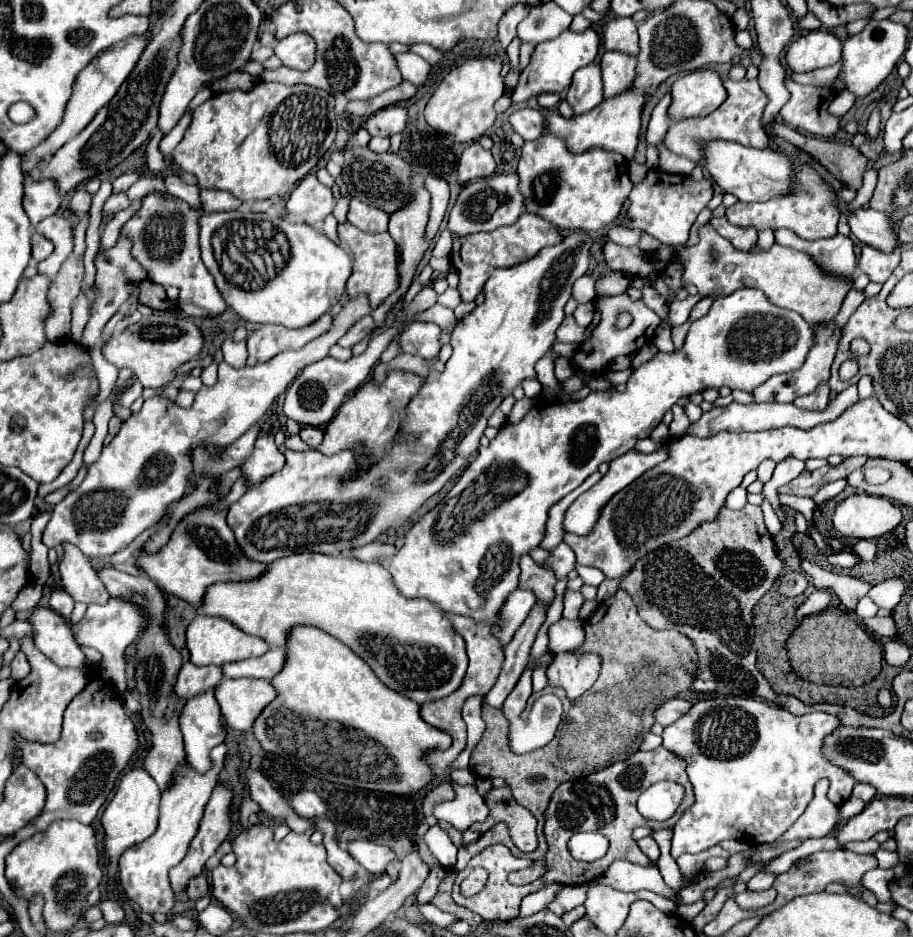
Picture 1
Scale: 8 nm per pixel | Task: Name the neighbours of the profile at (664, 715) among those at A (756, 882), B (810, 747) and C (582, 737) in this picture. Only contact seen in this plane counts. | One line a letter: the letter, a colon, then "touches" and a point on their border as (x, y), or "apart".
A: apart
B: touches (682, 715)
C: touches (664, 702)

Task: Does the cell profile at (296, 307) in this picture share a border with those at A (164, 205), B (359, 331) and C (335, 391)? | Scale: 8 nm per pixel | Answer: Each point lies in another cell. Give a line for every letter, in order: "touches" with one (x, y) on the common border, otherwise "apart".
A: touches (206, 266)
B: apart
C: apart

